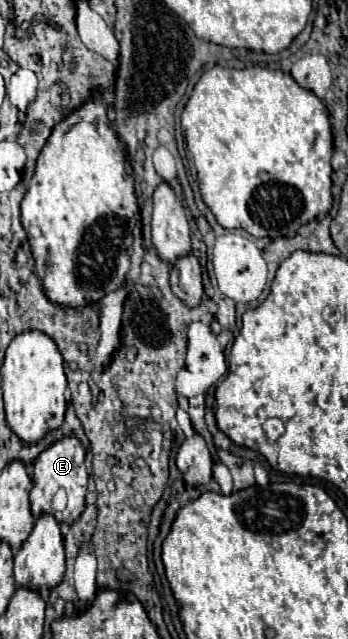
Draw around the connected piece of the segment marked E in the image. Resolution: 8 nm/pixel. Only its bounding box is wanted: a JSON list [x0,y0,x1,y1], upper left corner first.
[30,437,88,525]

